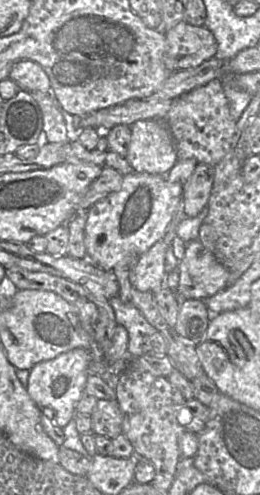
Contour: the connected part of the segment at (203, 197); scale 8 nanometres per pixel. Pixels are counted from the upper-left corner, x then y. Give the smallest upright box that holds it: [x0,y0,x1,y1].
[183,164,215,217]

